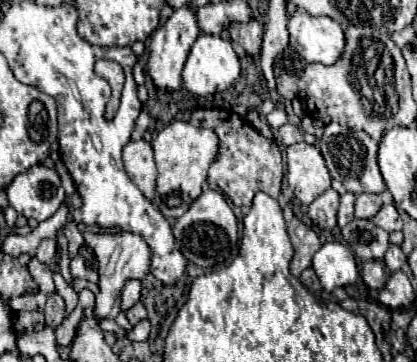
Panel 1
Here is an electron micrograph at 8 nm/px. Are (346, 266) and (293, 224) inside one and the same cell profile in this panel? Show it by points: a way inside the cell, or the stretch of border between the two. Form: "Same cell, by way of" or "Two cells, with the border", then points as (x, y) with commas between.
Two cells, with the border (311, 267), (312, 258), (314, 257), (314, 254), (322, 247), (322, 244)

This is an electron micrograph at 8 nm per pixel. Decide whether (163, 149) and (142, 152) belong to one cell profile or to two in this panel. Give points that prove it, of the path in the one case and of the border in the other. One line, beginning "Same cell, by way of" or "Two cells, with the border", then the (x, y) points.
Two cells, with the border (151, 142), (154, 151), (154, 160), (157, 168), (155, 196), (153, 197), (152, 201)

